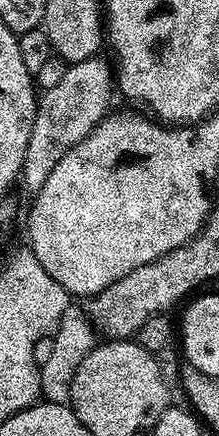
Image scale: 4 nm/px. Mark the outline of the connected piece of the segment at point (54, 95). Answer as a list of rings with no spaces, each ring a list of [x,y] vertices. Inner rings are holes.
[[[98,54],[78,64],[68,65],[59,83],[40,93],[19,177],[19,188],[28,194],[37,193],[43,182],[47,182],[51,170],[55,170],[59,158],[63,158],[71,146],[81,142],[110,111],[109,99],[115,96],[115,72],[110,61],[105,61],[103,57]]]

